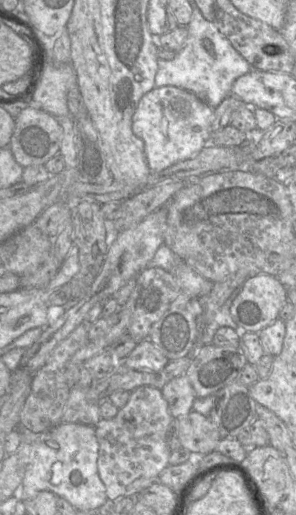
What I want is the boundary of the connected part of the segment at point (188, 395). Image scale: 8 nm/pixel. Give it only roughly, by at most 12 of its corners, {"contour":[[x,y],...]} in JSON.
{"contour":[[185,374],[161,391],[174,419],[192,411],[196,395]]}

